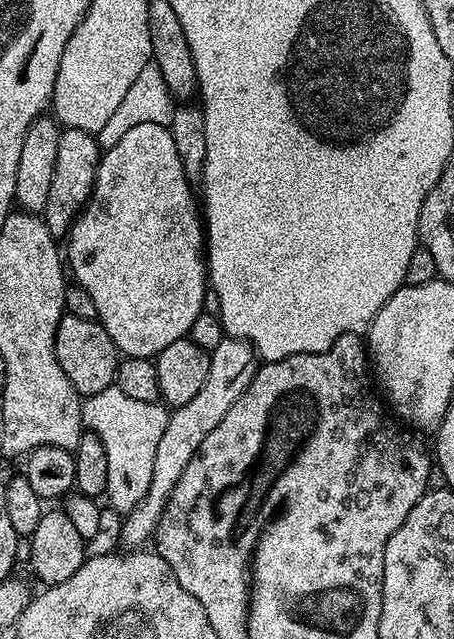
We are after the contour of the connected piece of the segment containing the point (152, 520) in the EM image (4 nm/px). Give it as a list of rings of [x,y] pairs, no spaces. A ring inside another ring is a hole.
[[[223,337],[220,348],[209,351],[210,367],[200,392],[183,406],[176,406],[170,410],[168,424],[164,424],[164,432],[160,436],[160,444],[156,447],[156,461],[152,464],[152,484],[148,484],[148,492],[144,492],[144,500],[136,508],[130,510],[122,521],[122,542],[126,548],[142,548],[154,537],[158,529],[158,521],[164,512],[166,502],[170,498],[176,480],[188,468],[188,460],[196,456],[196,448],[204,444],[204,436],[224,420],[228,408],[240,400],[244,388],[252,384],[254,373],[258,371],[260,359],[257,353],[246,342],[239,338]]]

